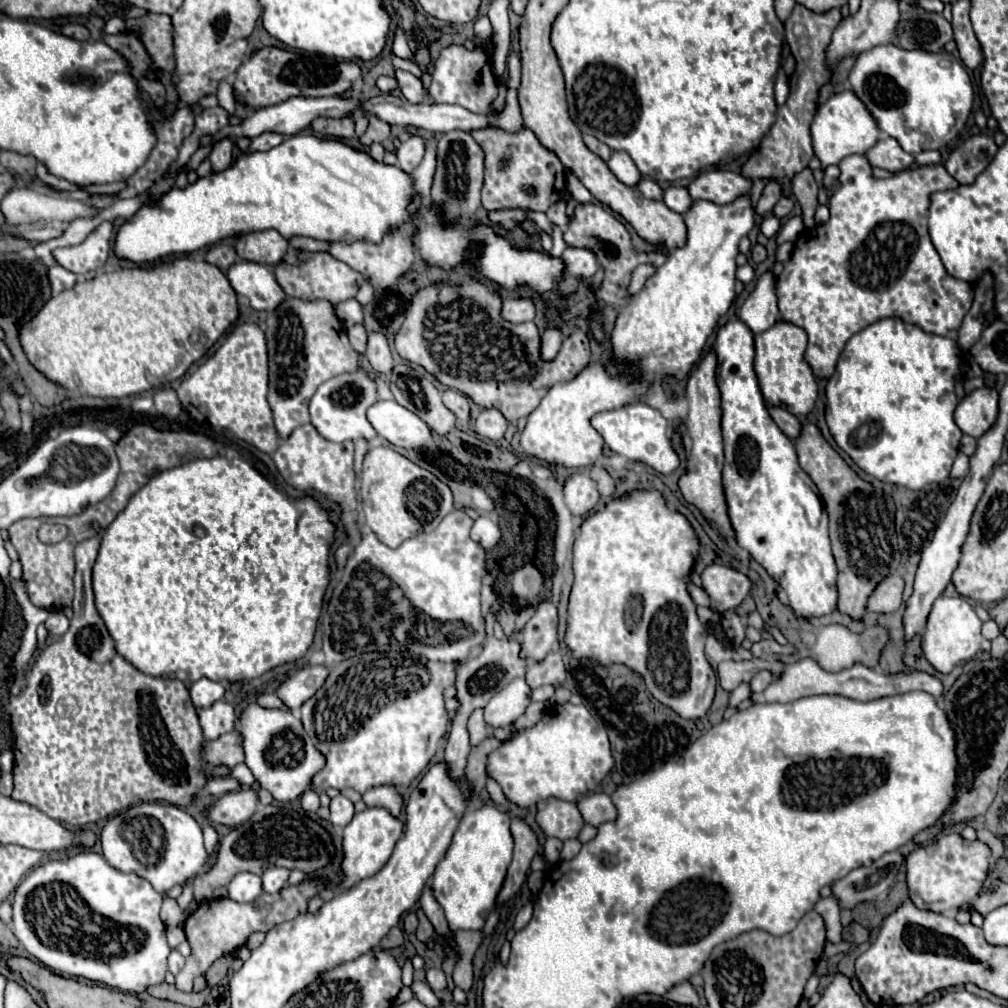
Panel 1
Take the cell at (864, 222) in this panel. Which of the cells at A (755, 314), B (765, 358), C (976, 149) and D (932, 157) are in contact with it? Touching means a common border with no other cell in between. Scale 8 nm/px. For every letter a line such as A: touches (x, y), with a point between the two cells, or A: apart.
A: touches (777, 297)
B: touches (806, 346)
C: touches (949, 173)
D: touches (928, 164)

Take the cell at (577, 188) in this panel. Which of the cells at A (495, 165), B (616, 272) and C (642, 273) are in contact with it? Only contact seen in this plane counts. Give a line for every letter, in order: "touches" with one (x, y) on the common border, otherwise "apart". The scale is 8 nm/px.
A: touches (565, 182)
B: touches (580, 203)
C: apart

